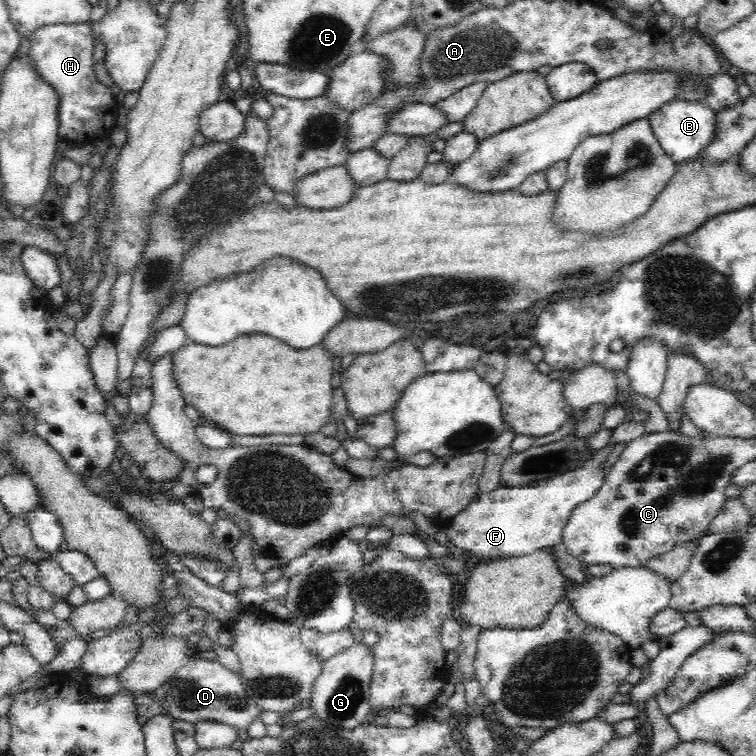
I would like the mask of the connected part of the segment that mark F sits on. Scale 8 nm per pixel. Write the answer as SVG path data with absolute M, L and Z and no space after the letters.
M606 445L594 452L584 465L561 476L542 479L528 486L500 487L480 493L450 524L440 526L440 530L456 548L482 559L524 556L539 549L548 549L561 542L562 531L571 512L591 499L603 486L602 462L610 452L612 450L608 450Z

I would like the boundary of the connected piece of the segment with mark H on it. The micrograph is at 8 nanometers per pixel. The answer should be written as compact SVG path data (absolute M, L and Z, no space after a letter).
M91 23L41 26L29 38L30 57L38 73L59 93L59 140L81 144L107 138L116 127L119 106L110 88L102 85L93 71L92 52L97 41Z

